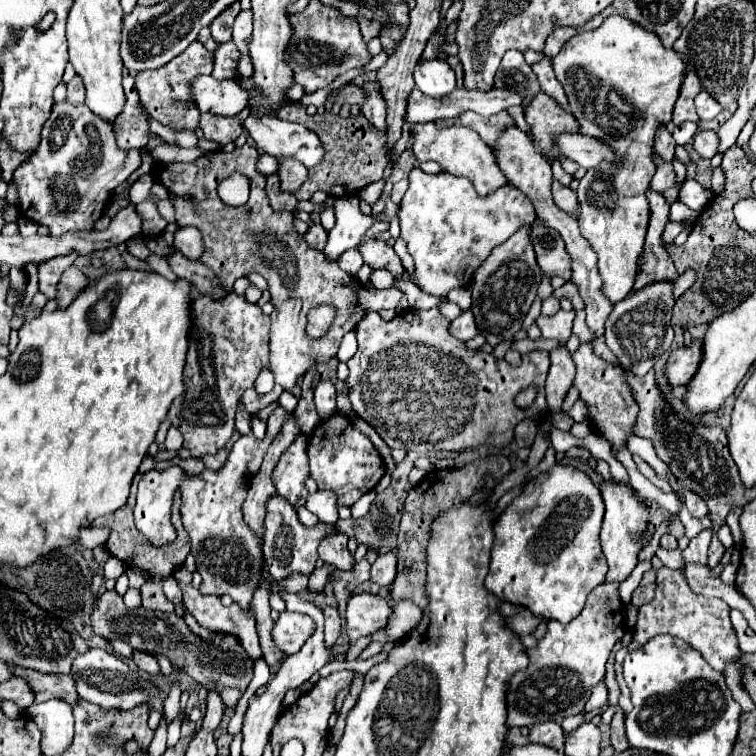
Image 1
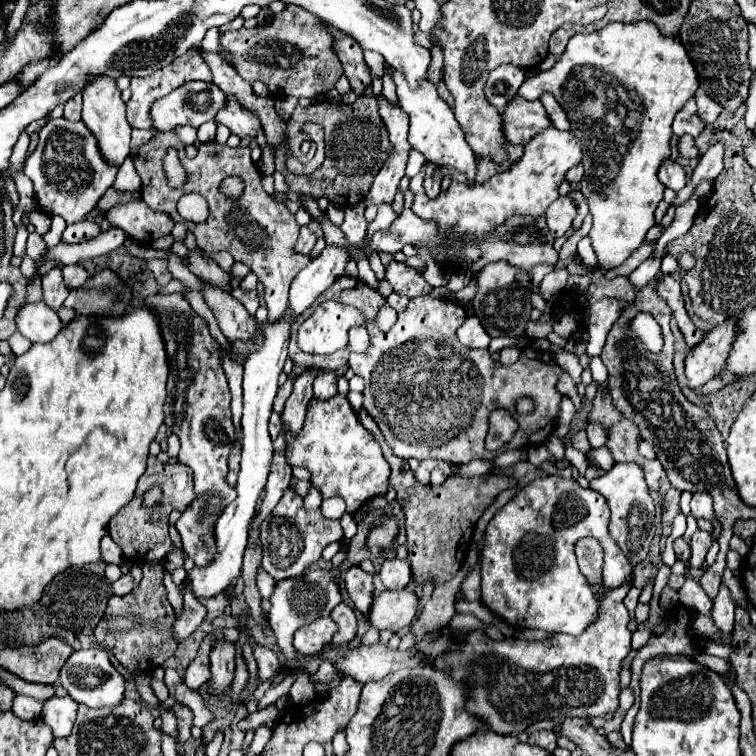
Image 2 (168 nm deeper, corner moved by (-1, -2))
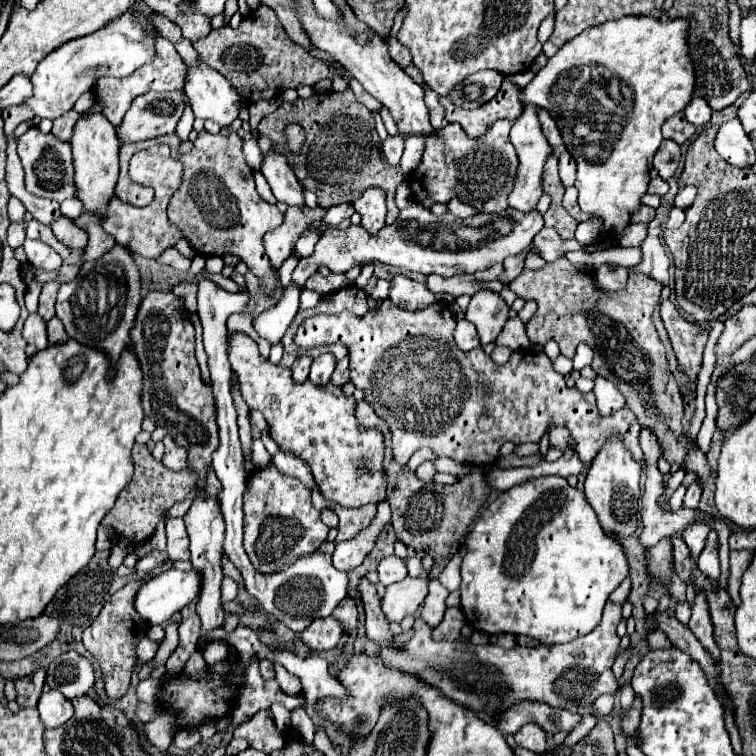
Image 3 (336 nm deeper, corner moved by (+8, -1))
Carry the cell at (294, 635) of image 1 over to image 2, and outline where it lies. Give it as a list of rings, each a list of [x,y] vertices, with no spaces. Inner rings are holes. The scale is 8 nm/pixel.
[[[321,617],[321,621],[313,621],[313,625],[305,625],[295,633],[293,647],[303,655],[315,655],[331,643],[335,631],[335,621],[331,617]]]

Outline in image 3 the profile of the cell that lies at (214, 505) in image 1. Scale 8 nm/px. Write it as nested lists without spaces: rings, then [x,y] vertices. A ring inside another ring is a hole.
[[[174,518],[166,522],[166,538],[168,538],[168,556],[170,560],[188,560],[188,534],[184,530],[182,518]]]

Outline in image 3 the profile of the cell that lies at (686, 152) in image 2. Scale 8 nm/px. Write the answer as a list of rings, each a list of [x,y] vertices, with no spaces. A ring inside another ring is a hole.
[[[662,140],[658,152],[654,154],[654,168],[658,170],[658,174],[668,180],[670,176],[674,176],[678,164],[680,164],[680,146],[672,140]]]

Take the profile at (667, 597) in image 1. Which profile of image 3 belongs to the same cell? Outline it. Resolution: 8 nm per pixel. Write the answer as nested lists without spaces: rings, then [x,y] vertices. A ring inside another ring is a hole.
[[[712,530],[708,534],[708,542],[706,548],[702,550],[702,554],[698,556],[698,568],[700,572],[712,582],[714,588],[718,588],[718,576],[720,576],[720,566],[718,566],[718,536]]]

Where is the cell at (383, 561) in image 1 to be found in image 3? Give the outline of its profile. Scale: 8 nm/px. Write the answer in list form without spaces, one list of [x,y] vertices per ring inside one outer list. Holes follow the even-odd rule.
[[[388,556],[388,558],[380,560],[380,564],[378,564],[378,578],[380,578],[382,586],[390,586],[394,582],[400,582],[406,576],[408,576],[406,566],[404,566],[404,562],[398,556]]]

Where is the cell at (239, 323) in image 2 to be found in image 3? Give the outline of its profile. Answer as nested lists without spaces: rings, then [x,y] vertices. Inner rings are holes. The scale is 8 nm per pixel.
[[[244,332],[228,334],[228,358],[242,384],[242,396],[248,408],[264,414],[270,436],[280,450],[298,456],[310,466],[326,500],[344,508],[360,508],[384,500],[384,438],[378,430],[366,430],[356,422],[354,398],[344,396],[334,384],[314,386],[308,380],[304,384],[294,384],[290,370],[264,360],[258,352],[258,344]]]

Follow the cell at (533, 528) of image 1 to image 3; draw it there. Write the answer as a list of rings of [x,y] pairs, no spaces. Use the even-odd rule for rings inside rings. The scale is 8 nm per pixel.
[[[542,476],[542,478],[532,478],[526,480],[524,484],[518,484],[506,492],[502,492],[496,500],[490,502],[490,506],[476,518],[472,532],[468,534],[466,540],[466,556],[462,560],[464,572],[462,572],[462,584],[460,584],[460,592],[462,592],[462,610],[466,614],[466,622],[480,632],[486,634],[526,634],[532,636],[536,640],[540,640],[542,644],[562,644],[574,638],[580,638],[588,632],[592,632],[600,620],[602,620],[602,608],[608,602],[608,596],[624,582],[624,578],[630,576],[630,564],[628,558],[624,556],[624,550],[620,546],[618,540],[606,536],[598,524],[596,512],[592,510],[592,506],[588,504],[584,492],[580,492],[578,488],[572,488],[562,476]]]

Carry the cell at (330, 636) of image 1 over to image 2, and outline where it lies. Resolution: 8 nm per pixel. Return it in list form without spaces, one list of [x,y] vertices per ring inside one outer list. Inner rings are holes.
[[[347,603],[337,605],[337,609],[333,609],[333,613],[331,613],[331,619],[339,627],[339,631],[333,637],[335,645],[349,643],[351,639],[355,639],[355,635],[357,635],[357,621],[355,621],[355,611],[351,609],[351,605],[347,605]]]

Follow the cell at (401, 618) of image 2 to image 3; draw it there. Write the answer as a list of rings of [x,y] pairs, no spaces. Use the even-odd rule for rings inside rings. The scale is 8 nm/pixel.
[[[404,578],[386,588],[382,598],[382,612],[388,622],[400,622],[406,616],[412,616],[428,594],[426,578]]]

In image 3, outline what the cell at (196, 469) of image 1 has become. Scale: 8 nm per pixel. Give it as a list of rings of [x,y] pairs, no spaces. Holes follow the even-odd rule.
[[[136,444],[132,450],[132,460],[134,460],[134,476],[132,476],[130,484],[120,492],[114,508],[104,516],[102,524],[106,528],[112,528],[116,536],[120,536],[136,546],[136,544],[146,542],[154,534],[154,530],[166,510],[170,510],[174,504],[178,504],[186,498],[186,494],[192,490],[192,484],[196,478],[192,472],[186,472],[186,470],[174,472],[174,470],[166,468],[162,462],[154,460],[154,456],[148,452],[146,446]]]

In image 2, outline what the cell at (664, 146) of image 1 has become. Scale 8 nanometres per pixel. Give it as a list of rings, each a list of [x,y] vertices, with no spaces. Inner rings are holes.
[[[669,159],[669,161],[659,169],[659,181],[661,181],[667,189],[679,191],[679,189],[683,189],[683,187],[685,187],[687,177],[685,177],[683,167],[681,167],[679,163],[675,163],[675,161],[671,161],[671,159]]]

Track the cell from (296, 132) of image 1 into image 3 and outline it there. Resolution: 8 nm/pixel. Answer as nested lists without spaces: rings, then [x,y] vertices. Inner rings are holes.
[[[206,64],[188,68],[184,94],[188,96],[196,118],[214,120],[220,126],[232,124],[240,116],[240,110],[247,106],[240,92],[236,92],[220,72]]]

